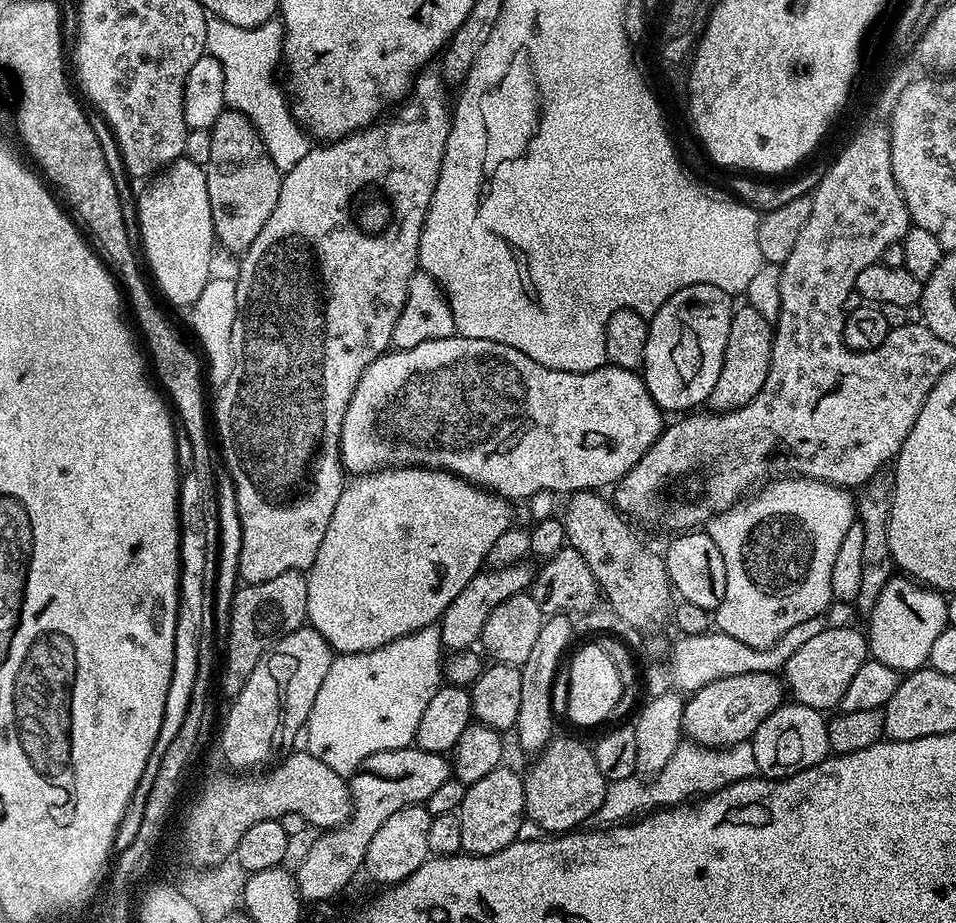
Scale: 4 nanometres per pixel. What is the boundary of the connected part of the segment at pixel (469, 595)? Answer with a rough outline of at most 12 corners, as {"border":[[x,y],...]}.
{"border":[[533,565],[489,567],[438,621],[445,649],[473,647],[486,618],[532,587]]}

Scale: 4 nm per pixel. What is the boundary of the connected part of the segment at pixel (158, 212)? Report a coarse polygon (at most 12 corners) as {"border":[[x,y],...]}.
{"border":[[180,157],[138,200],[163,294],[189,307],[212,277],[205,169]]}

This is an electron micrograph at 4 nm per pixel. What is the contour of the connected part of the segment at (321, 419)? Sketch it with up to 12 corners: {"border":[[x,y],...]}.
{"border":[[454,120],[309,147],[235,277],[244,584],[312,567]]}

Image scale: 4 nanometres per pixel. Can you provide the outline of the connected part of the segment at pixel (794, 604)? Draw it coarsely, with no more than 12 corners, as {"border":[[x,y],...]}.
{"border":[[765,483],[707,531],[715,627],[770,647],[833,603],[847,491]]}

